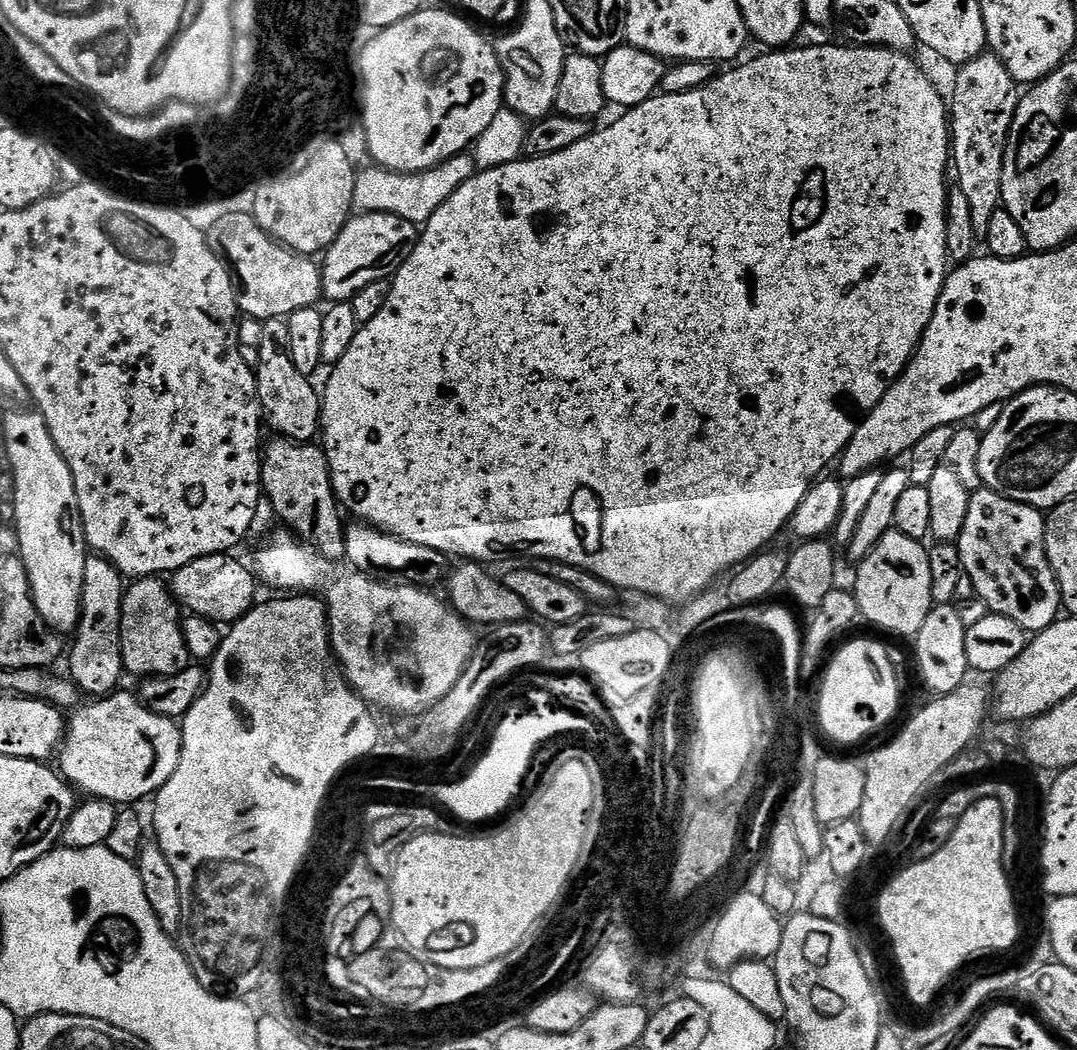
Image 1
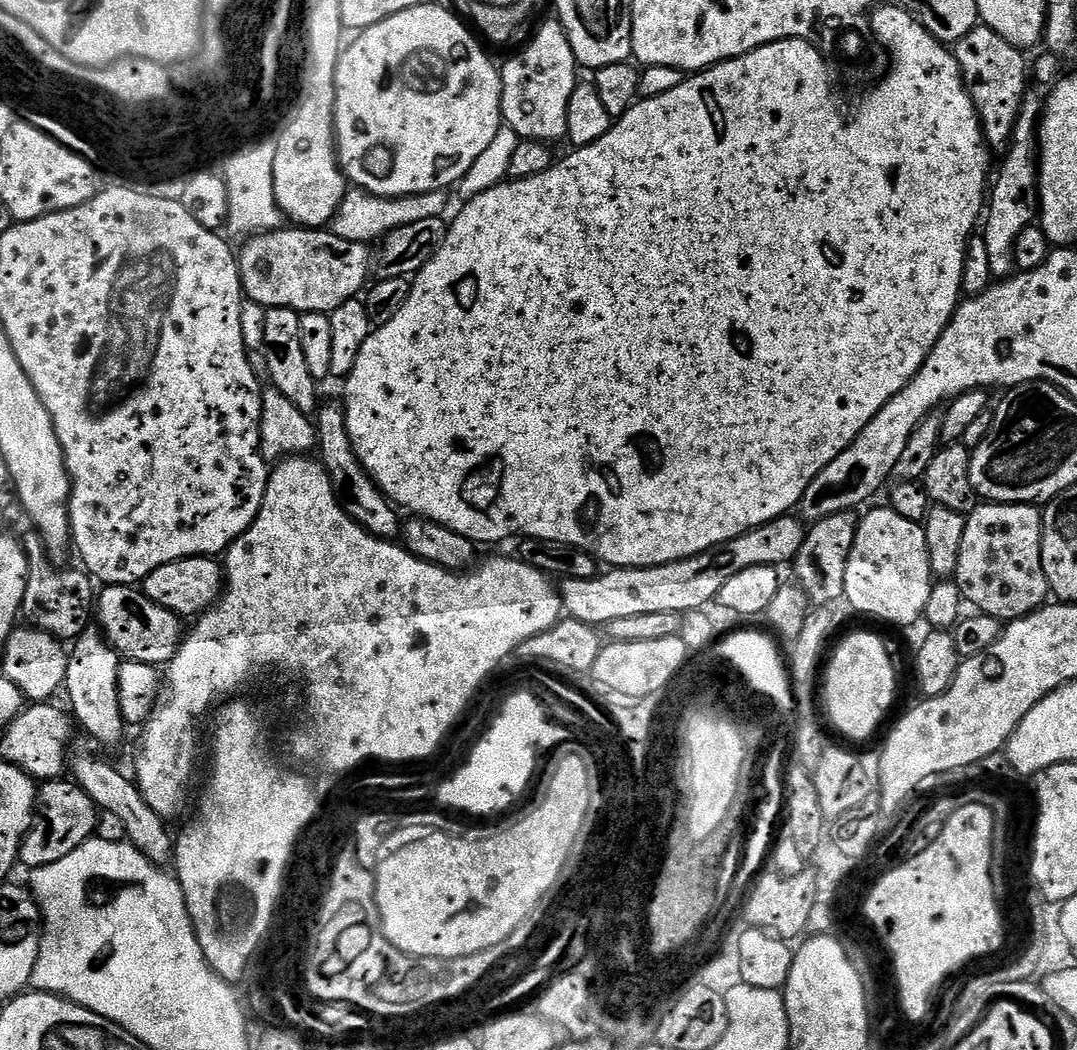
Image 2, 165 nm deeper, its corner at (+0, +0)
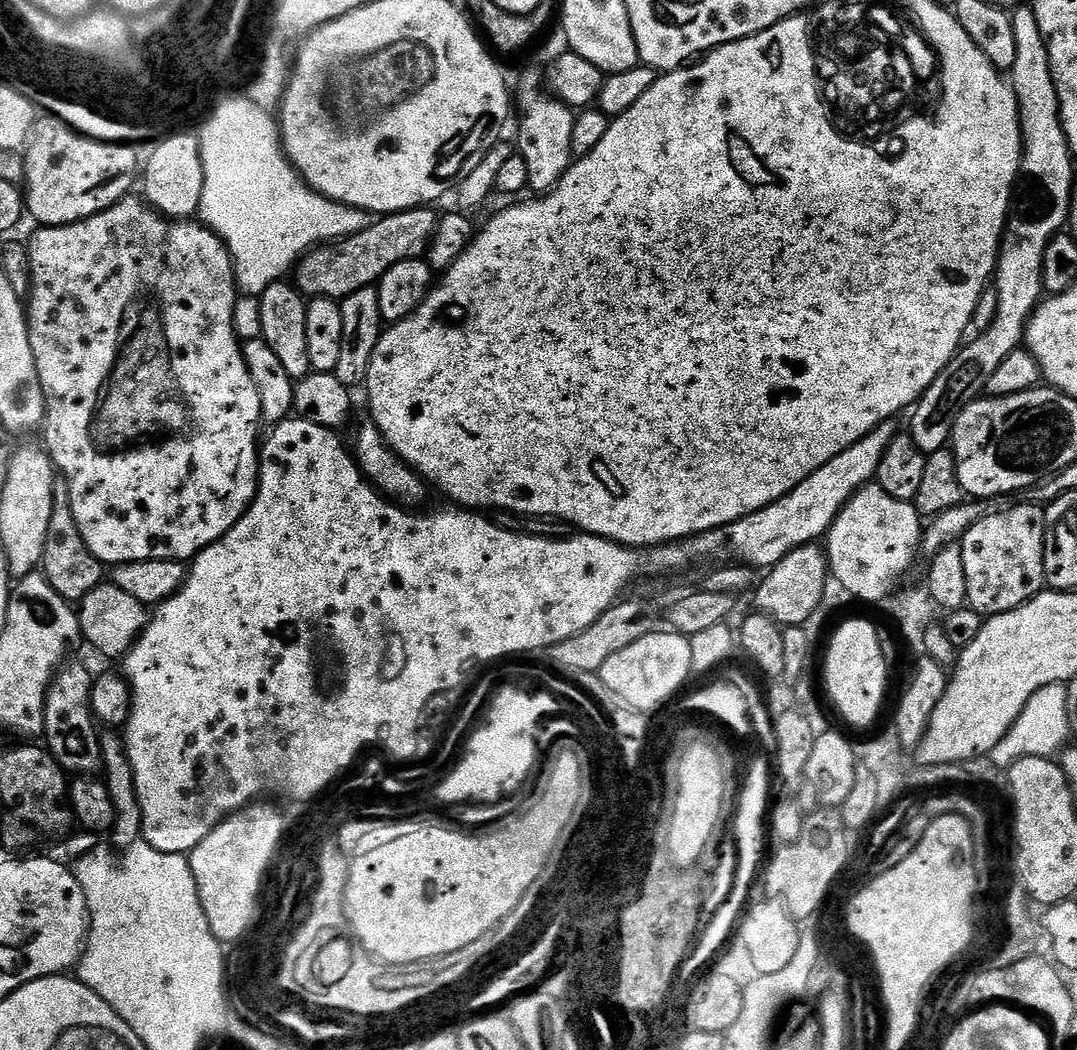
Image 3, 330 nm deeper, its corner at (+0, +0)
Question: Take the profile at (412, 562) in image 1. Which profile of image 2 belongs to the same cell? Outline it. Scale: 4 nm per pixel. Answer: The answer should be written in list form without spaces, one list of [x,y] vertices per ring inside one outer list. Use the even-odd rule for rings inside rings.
[[[336,403],[328,404],[323,408],[324,405],[314,416],[316,448],[320,463],[328,471],[330,486],[334,488],[334,494],[358,526],[365,528],[369,534],[377,536],[380,540],[395,541],[402,532],[401,513],[370,478],[370,474],[364,469],[362,462],[358,462],[358,458],[354,454],[354,446],[350,442],[350,434],[344,425],[346,414],[343,407]]]

